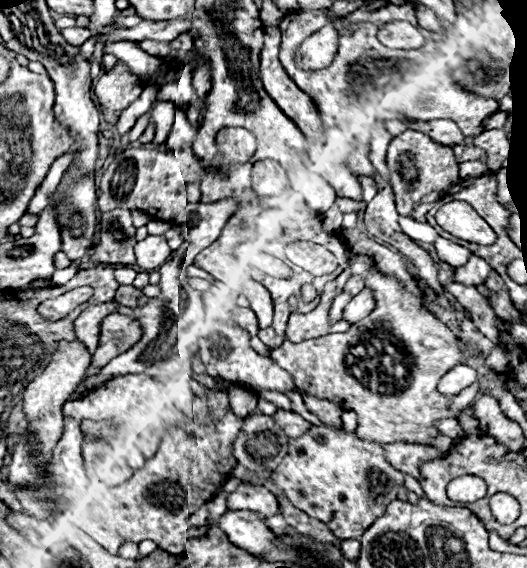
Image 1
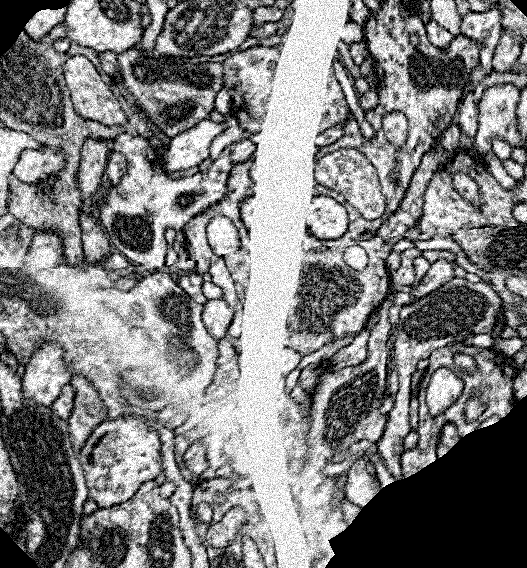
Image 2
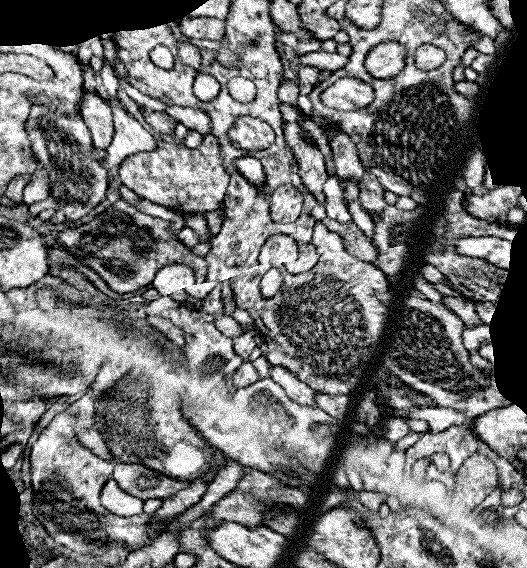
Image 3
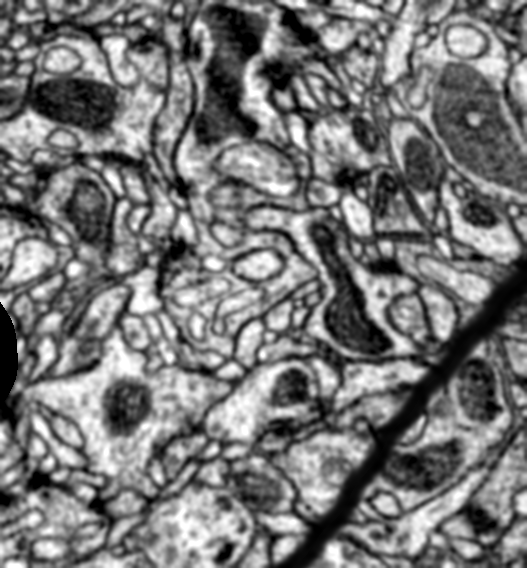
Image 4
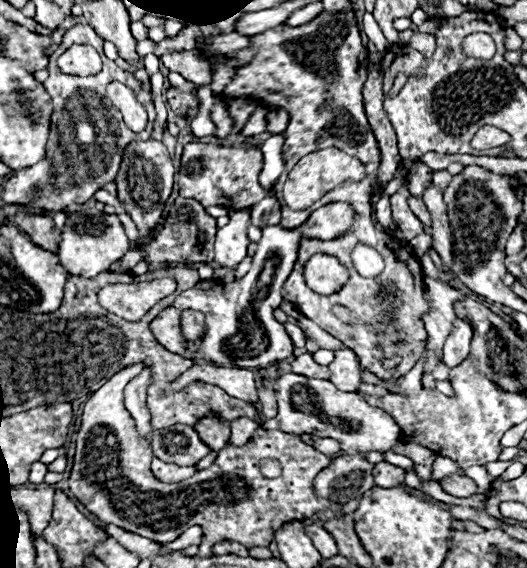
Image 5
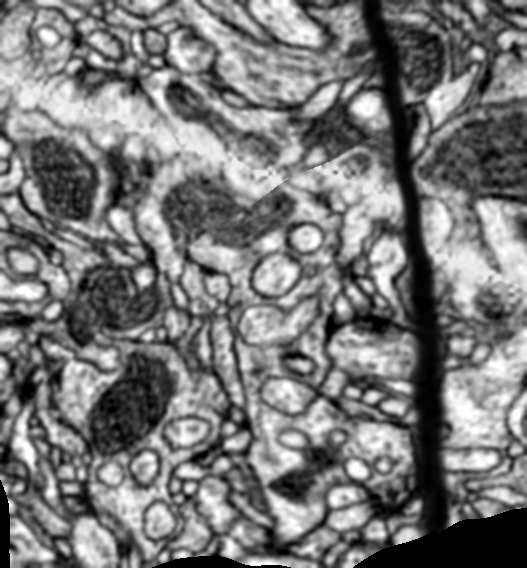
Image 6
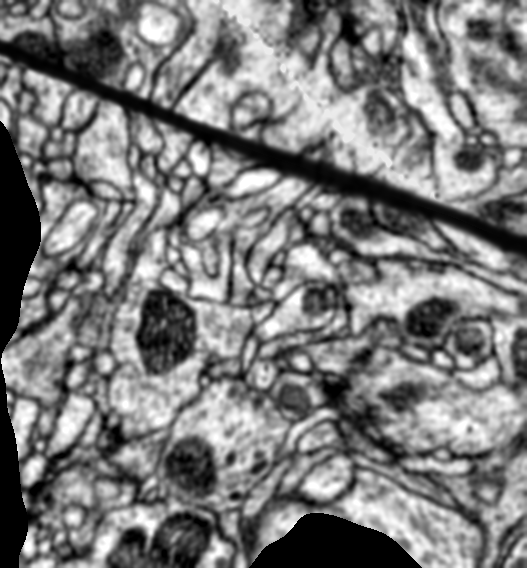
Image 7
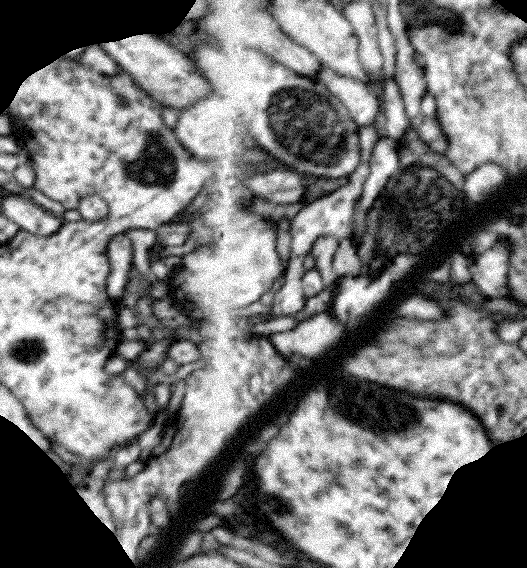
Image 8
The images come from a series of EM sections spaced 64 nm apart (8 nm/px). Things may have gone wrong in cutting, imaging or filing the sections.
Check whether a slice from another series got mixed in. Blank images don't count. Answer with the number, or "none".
8

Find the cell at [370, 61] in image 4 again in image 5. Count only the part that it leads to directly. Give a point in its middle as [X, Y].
[179, 103]

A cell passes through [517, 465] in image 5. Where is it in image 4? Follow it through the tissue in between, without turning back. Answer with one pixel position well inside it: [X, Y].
[85, 494]

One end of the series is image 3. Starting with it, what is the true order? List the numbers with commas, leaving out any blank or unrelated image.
3, 6, 2, 5, 4, 1, 7

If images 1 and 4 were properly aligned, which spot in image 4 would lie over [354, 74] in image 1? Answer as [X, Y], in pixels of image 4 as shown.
[105, 97]

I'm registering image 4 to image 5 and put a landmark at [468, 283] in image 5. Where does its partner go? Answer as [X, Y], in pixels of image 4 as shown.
[110, 272]

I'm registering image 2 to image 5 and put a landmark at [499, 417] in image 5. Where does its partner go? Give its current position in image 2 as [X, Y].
[292, 437]

